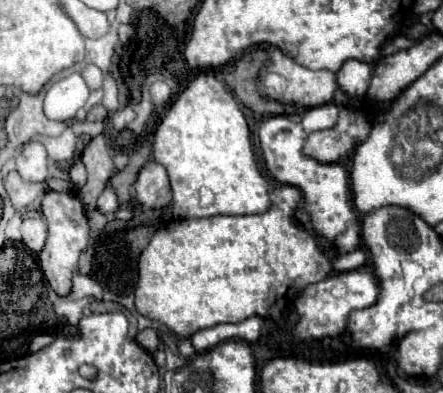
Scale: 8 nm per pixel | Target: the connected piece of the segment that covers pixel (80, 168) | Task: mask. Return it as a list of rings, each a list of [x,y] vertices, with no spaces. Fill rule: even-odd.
[[[77,160],[77,162],[73,164],[73,168],[71,168],[69,174],[71,174],[71,182],[73,182],[77,188],[85,186],[85,182],[87,182],[87,170],[85,170],[85,166],[83,166],[81,160]]]

